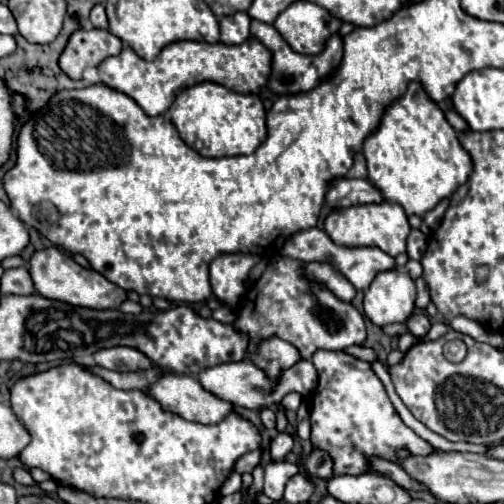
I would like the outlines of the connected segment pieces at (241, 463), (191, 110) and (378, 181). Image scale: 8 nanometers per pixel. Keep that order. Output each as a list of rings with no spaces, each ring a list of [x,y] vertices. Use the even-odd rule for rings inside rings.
[[[250,451],[250,453],[244,453],[238,461],[236,461],[236,467],[234,467],[234,471],[236,473],[252,473],[252,469],[254,469],[254,465],[258,465],[258,461],[260,461],[260,451]]]
[[[198,83],[184,89],[168,109],[172,123],[188,147],[204,157],[248,155],[266,141],[266,111],[258,95],[242,95],[218,83]]]
[[[412,81],[406,89],[406,95],[392,103],[380,121],[380,127],[374,135],[364,141],[364,157],[368,163],[368,179],[382,191],[390,203],[404,207],[406,215],[424,215],[436,207],[442,199],[448,199],[472,173],[472,157],[460,145],[458,133],[446,121],[444,111],[430,99],[420,81]]]

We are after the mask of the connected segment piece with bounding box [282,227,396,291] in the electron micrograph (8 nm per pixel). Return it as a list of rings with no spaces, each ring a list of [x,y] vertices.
[[[306,229],[306,231],[298,231],[296,235],[292,235],[292,239],[288,239],[288,243],[282,249],[282,255],[288,255],[292,259],[300,259],[306,263],[330,263],[340,275],[344,275],[354,289],[368,289],[372,279],[380,273],[380,271],[388,271],[394,269],[394,257],[386,255],[384,251],[380,251],[378,247],[344,247],[344,245],[336,245],[332,243],[332,239],[322,231],[322,229]]]

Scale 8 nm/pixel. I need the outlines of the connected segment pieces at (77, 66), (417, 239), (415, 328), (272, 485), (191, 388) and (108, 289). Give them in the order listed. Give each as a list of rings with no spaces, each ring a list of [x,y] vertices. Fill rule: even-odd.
[[[106,29],[74,31],[58,59],[60,69],[70,79],[82,79],[86,67],[98,67],[104,59],[118,55],[122,51],[122,41]]]
[[[412,229],[410,235],[408,235],[408,241],[406,241],[408,257],[418,261],[422,257],[422,253],[426,251],[426,241],[428,241],[428,237],[420,229]]]
[[[422,313],[412,315],[412,317],[406,321],[406,325],[408,325],[410,333],[412,333],[416,339],[424,337],[424,335],[428,333],[428,329],[430,329],[430,321],[428,321],[428,317],[426,317],[426,315],[422,315]]]
[[[270,463],[264,469],[264,495],[272,501],[282,501],[284,487],[292,475],[300,471],[298,463],[292,463],[290,467],[282,467],[282,463]]]
[[[162,375],[158,383],[148,387],[152,395],[166,411],[172,411],[188,421],[214,425],[234,413],[234,405],[226,399],[206,391],[196,377],[188,375]]]
[[[48,247],[34,251],[28,263],[28,271],[34,283],[34,291],[42,297],[64,301],[76,307],[92,307],[92,309],[116,309],[124,299],[126,291],[104,279],[96,271],[88,271],[82,265],[78,265],[66,251],[58,247]]]

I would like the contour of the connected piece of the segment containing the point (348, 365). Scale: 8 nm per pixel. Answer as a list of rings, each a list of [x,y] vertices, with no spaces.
[[[324,349],[314,353],[312,363],[318,371],[318,389],[316,389],[316,395],[312,399],[312,409],[310,409],[310,425],[312,425],[310,443],[312,443],[312,449],[322,449],[332,457],[334,477],[342,477],[342,475],[358,477],[358,475],[374,471],[372,469],[372,457],[400,463],[400,459],[396,455],[400,449],[406,449],[410,455],[424,455],[424,457],[432,455],[436,451],[428,441],[424,441],[408,425],[404,425],[404,421],[396,413],[382,381],[376,377],[370,363],[360,361],[360,359],[356,359],[344,351],[324,351]]]

